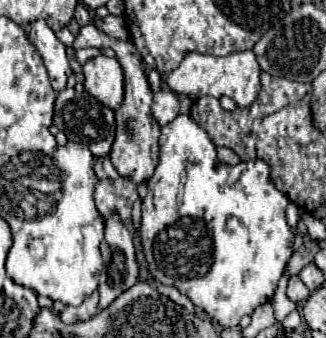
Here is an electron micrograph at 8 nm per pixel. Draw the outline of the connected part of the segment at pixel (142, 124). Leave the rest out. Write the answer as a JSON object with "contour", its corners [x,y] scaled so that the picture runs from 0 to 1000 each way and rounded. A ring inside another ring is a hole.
{"contour":[[[264,74],[245,86],[245,98],[227,115],[227,145],[252,145],[252,139],[337,139],[356,157],[362,186],[374,192],[380,210],[380,305],[368,311],[368,322],[350,328],[356,346],[356,411],[344,423],[337,441],[337,476],[350,488],[350,500],[399,530],[411,547],[429,547],[442,536],[454,536],[472,518],[472,500],[485,488],[485,459],[491,459],[491,435],[485,435],[485,405],[491,405],[491,370],[472,358],[460,311],[466,311],[466,263],[454,246],[454,228],[442,216],[436,198],[436,163],[423,157],[417,133],[387,115],[387,121],[362,121],[331,109],[325,98],[301,92],[288,74]]]}

